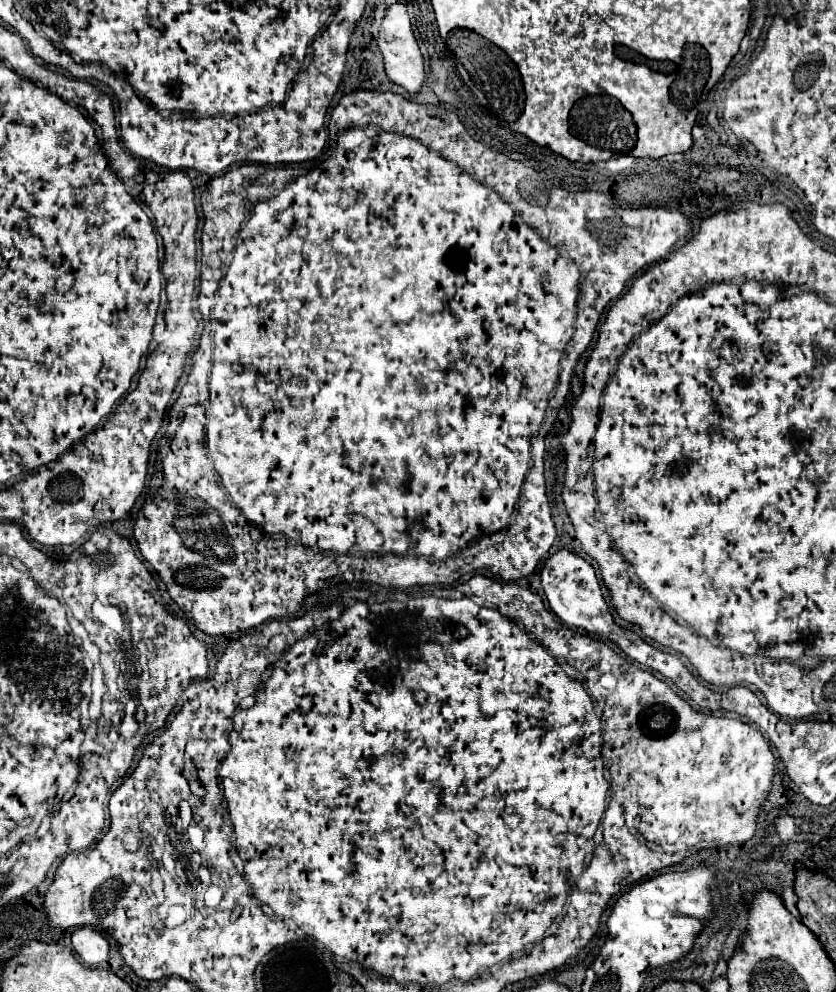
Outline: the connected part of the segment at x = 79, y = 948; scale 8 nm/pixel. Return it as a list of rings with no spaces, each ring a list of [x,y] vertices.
[[[81,927],[75,929],[71,935],[71,943],[75,954],[83,964],[97,966],[109,957],[109,943],[107,939],[91,929],[91,927]]]

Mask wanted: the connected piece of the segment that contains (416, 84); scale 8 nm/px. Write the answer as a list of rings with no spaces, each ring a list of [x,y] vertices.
[[[397,3],[397,5],[387,9],[385,19],[381,23],[381,31],[379,31],[379,49],[385,57],[385,71],[387,71],[389,79],[393,83],[405,87],[413,95],[421,93],[423,81],[425,81],[425,63],[423,63],[423,55],[419,51],[417,39],[413,35],[413,27],[411,27],[411,21],[409,21],[407,7],[403,3]]]

